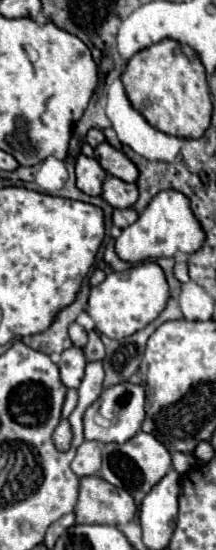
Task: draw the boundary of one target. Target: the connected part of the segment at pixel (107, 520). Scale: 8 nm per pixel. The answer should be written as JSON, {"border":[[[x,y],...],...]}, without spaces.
{"border":[[[96,474],[80,478],[76,524],[126,524],[134,514],[134,498],[124,488],[112,486]]]}

